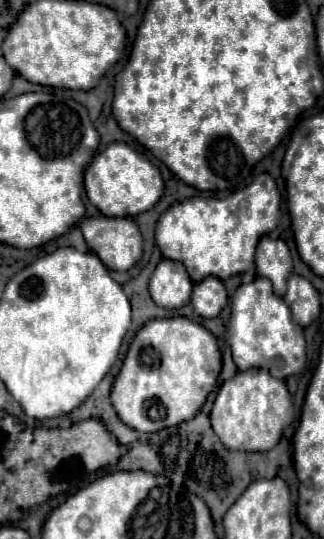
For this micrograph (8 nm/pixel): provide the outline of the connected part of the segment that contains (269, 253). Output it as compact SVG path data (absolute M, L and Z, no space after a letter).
M263 236L257 244L255 266L259 276L265 276L271 280L273 292L277 296L283 296L285 282L293 272L293 262L291 262L287 244L283 240L271 240L269 236Z

